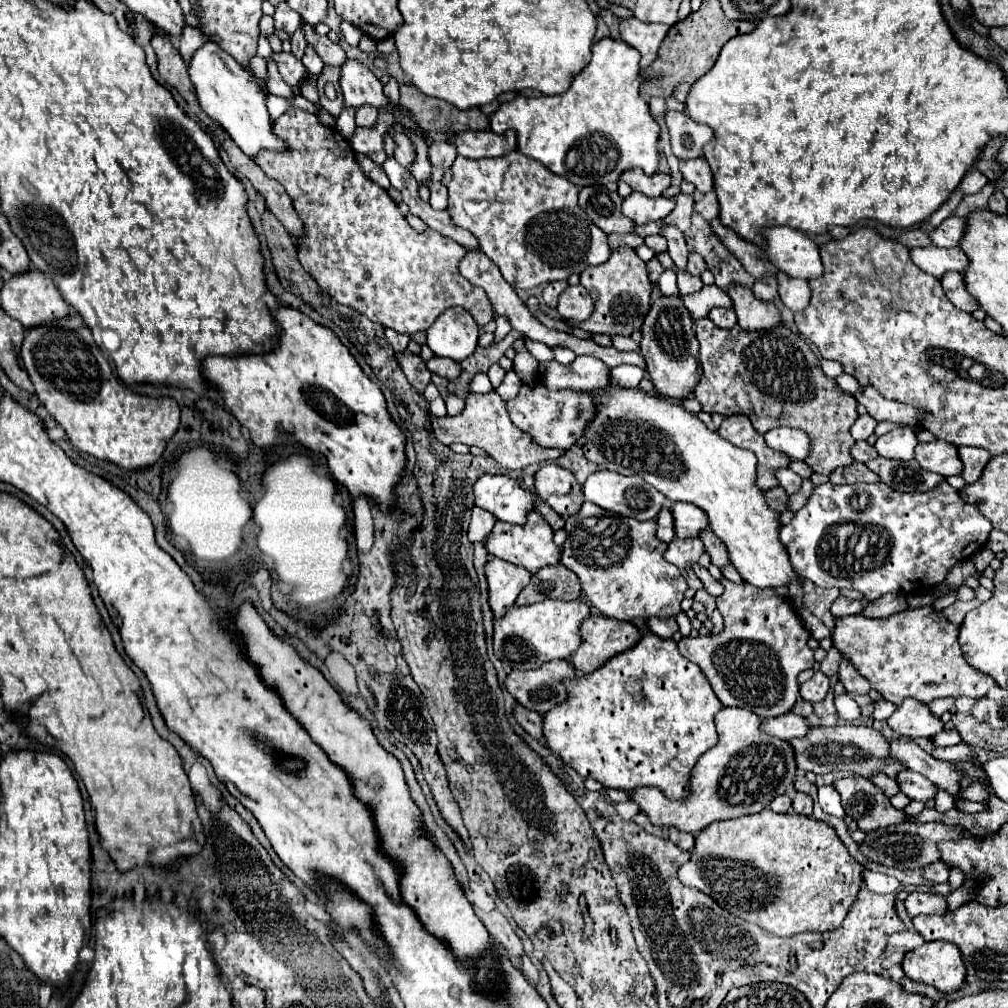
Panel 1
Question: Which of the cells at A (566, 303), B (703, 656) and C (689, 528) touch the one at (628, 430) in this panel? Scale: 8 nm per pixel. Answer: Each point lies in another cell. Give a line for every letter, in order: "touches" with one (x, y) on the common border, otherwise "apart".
A: apart
B: touches (757, 586)
C: touches (696, 506)

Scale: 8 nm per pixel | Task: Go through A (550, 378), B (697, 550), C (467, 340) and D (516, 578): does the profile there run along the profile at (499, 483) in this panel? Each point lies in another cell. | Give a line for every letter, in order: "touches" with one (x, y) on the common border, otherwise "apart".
A: apart
B: apart
C: apart
D: apart

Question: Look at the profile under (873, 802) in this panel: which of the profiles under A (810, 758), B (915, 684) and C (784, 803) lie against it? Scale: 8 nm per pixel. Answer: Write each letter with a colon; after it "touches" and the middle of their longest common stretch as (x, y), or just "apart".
A: touches (861, 775)
B: apart
C: apart

